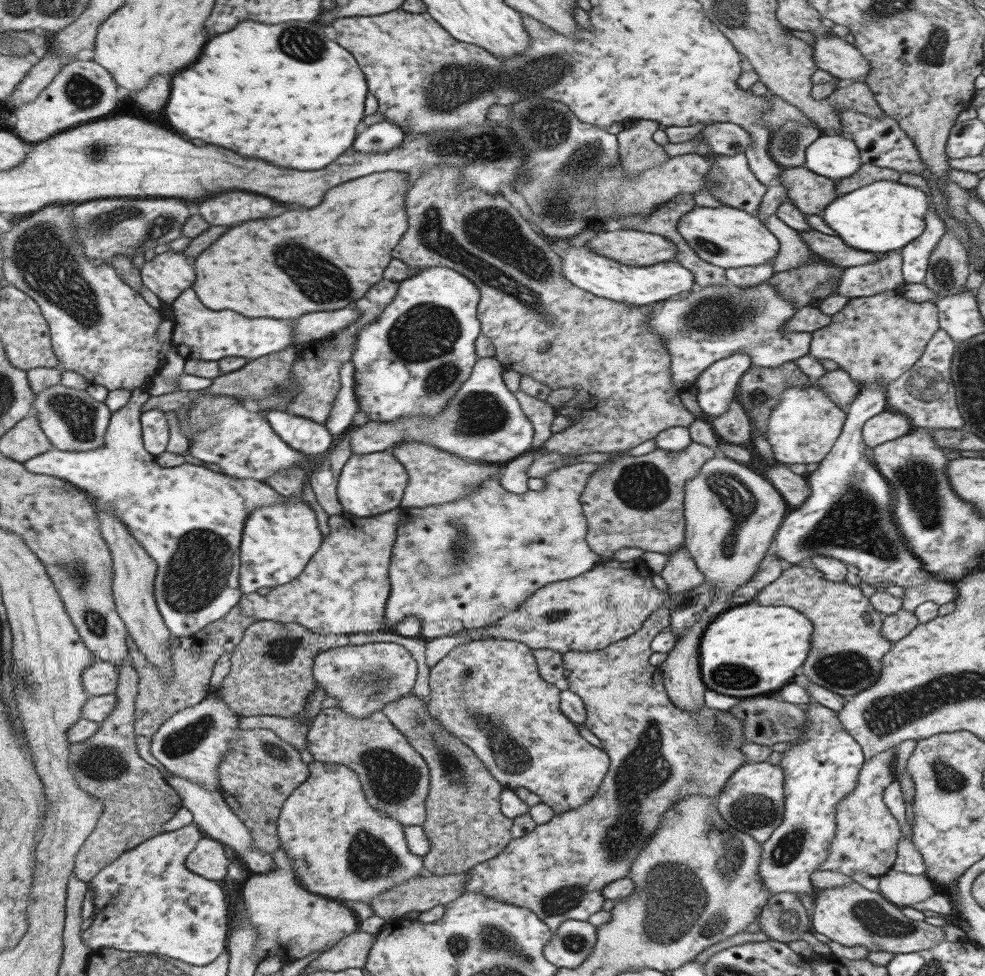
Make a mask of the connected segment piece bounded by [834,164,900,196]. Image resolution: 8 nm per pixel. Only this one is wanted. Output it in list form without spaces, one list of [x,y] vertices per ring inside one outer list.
[[[861,164],[859,168],[847,178],[835,180],[835,196],[858,189],[877,181],[897,181],[900,173],[890,168],[881,168],[873,164]]]

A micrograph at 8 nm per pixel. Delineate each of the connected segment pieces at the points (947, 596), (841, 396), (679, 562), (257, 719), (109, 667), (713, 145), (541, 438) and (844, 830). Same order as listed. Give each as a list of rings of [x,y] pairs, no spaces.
[[[934,581],[917,583],[917,585],[908,588],[903,593],[902,607],[904,610],[914,612],[915,607],[922,602],[935,602],[935,604],[947,604],[953,602],[957,596],[957,588],[954,584],[945,581]]]
[[[844,370],[826,371],[823,376],[814,380],[843,412],[848,411],[848,405],[858,393],[861,386],[849,378]]]
[[[683,546],[676,552],[669,554],[669,559],[663,570],[659,572],[659,576],[667,585],[668,595],[691,590],[691,588],[699,586],[704,580],[703,574],[699,572],[691,558],[688,558]]]
[[[271,715],[244,716],[239,718],[239,729],[267,728],[287,744],[300,751],[306,748],[305,734],[307,721],[299,721],[297,717],[283,718]]]
[[[96,660],[81,672],[81,685],[90,696],[103,696],[114,692],[118,669],[111,662]]]
[[[731,122],[707,123],[701,130],[701,136],[707,140],[713,154],[720,156],[731,157],[744,153],[750,144],[750,135]]]
[[[521,389],[515,391],[514,397],[533,429],[533,438],[528,450],[537,450],[551,436],[549,426],[556,416],[556,410],[549,403],[537,400],[525,394]]]
[[[891,746],[862,762],[855,787],[835,807],[835,835],[829,843],[827,859],[819,863],[818,870],[839,872],[853,876],[857,872],[881,876],[892,868],[899,841],[899,825],[883,802],[883,790],[895,780],[894,761],[896,747]]]

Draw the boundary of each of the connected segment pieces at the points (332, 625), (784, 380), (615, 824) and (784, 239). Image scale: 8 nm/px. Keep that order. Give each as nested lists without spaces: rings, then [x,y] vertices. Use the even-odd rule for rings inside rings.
[[[401,508],[377,517],[356,518],[348,513],[341,513],[343,524],[337,529],[331,529],[321,540],[319,549],[311,556],[299,576],[285,584],[271,587],[268,594],[261,596],[255,592],[240,595],[239,610],[243,617],[254,621],[267,620],[279,623],[296,623],[311,633],[323,635],[351,635],[359,633],[374,633],[387,631],[384,624],[384,606],[389,592],[388,566],[393,541],[397,534],[396,525],[402,518]]]
[[[783,361],[781,365],[774,367],[750,365],[739,378],[735,398],[739,404],[741,404],[749,420],[753,420],[753,422],[750,422],[750,428],[753,428],[753,432],[758,432],[764,436],[765,427],[767,427],[767,417],[769,417],[771,409],[777,405],[781,391],[787,389],[787,387],[791,387],[791,385],[795,387],[807,387],[807,385],[811,384],[812,381],[810,381],[810,378],[805,376],[805,374],[795,366],[794,361]]]
[[[669,598],[663,601],[663,607],[647,616],[640,630],[631,636],[613,642],[603,650],[561,653],[563,671],[567,669],[570,672],[566,678],[568,689],[579,696],[586,710],[583,724],[600,740],[602,750],[609,758],[607,773],[601,779],[599,789],[593,793],[593,798],[587,799],[583,805],[554,813],[545,824],[535,825],[531,832],[512,838],[493,858],[465,871],[467,882],[463,893],[481,893],[530,910],[552,933],[563,920],[586,921],[588,916],[602,910],[603,886],[627,877],[631,862],[639,854],[641,846],[653,836],[663,812],[689,794],[716,798],[727,778],[748,763],[745,755],[739,751],[739,746],[746,742],[743,723],[735,715],[729,711],[708,708],[704,704],[699,705],[697,713],[675,707],[667,700],[661,678],[653,678],[655,666],[647,660],[652,653],[649,642],[670,624],[668,615]]]
[[[774,214],[767,215],[763,221],[764,227],[777,237],[780,247],[773,262],[773,273],[795,270],[799,266],[805,266],[809,262],[820,262],[820,260],[807,243],[799,237],[799,233],[787,226]]]

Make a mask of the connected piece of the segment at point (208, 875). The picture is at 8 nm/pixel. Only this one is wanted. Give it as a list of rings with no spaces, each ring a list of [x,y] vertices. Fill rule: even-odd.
[[[202,836],[185,857],[183,866],[193,874],[198,874],[207,880],[221,882],[222,878],[227,876],[229,859],[225,856],[223,844]]]

